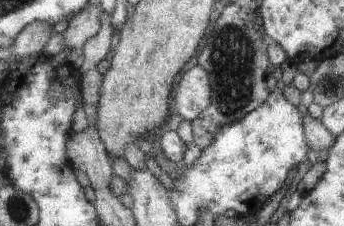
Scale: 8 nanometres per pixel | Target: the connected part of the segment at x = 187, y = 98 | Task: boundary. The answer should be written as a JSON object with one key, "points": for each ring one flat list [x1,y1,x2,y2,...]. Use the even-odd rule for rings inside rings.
{"points":[[193,63,183,73,175,91,175,110,183,119,193,123,205,114,213,103,213,86,209,72]]}

